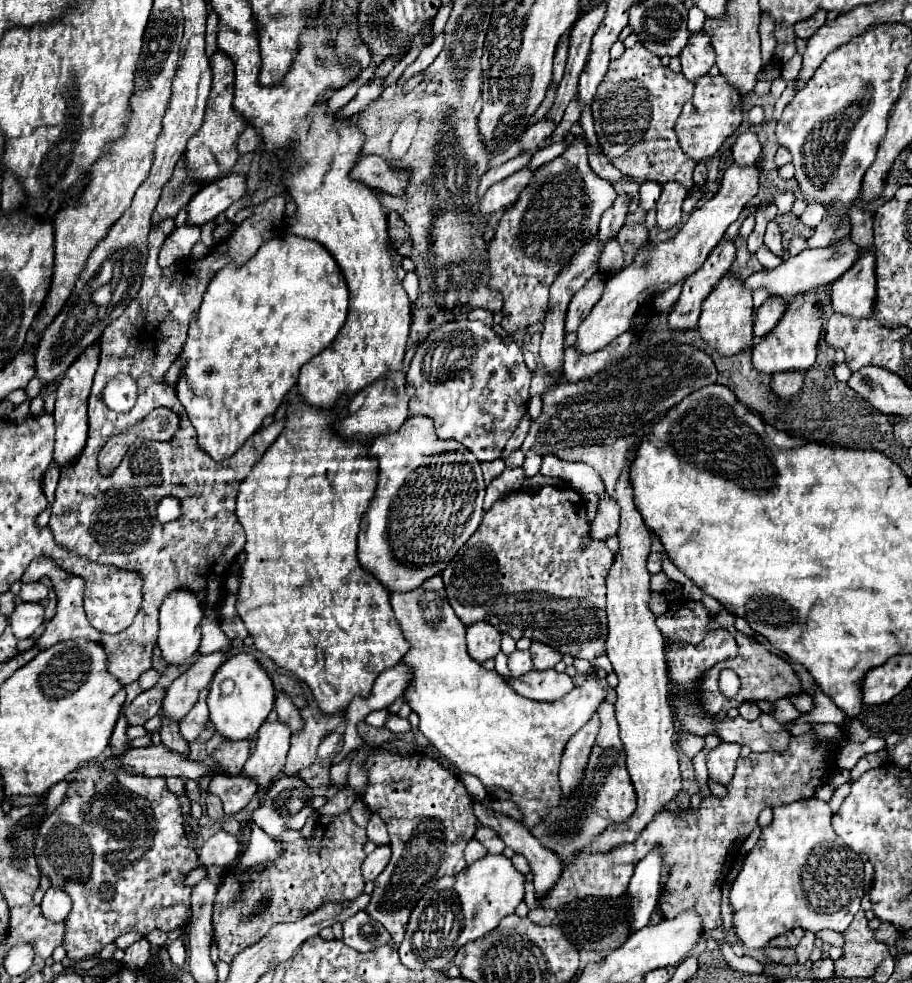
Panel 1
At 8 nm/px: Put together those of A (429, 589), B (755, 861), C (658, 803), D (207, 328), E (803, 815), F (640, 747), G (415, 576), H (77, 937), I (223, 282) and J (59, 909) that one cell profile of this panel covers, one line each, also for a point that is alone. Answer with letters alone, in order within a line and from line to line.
A
B E
C F
D I
G
H
J

